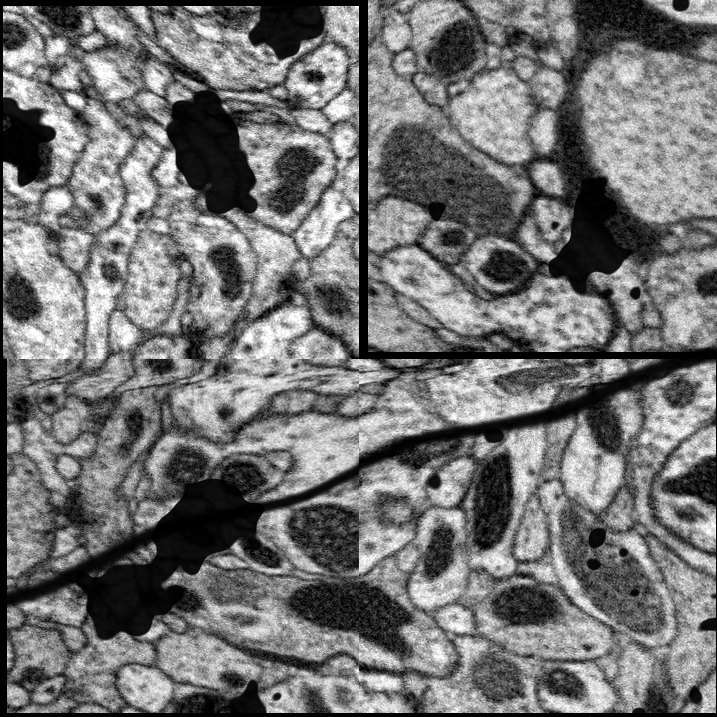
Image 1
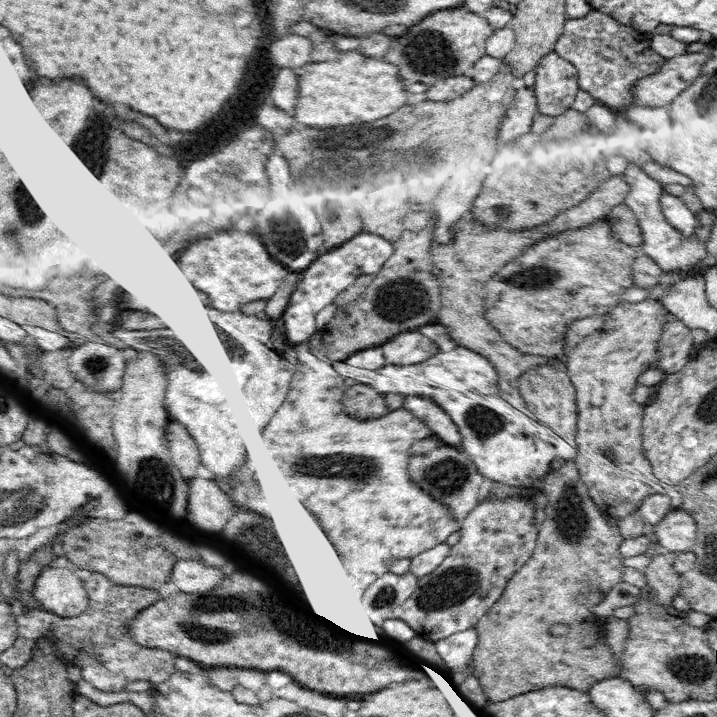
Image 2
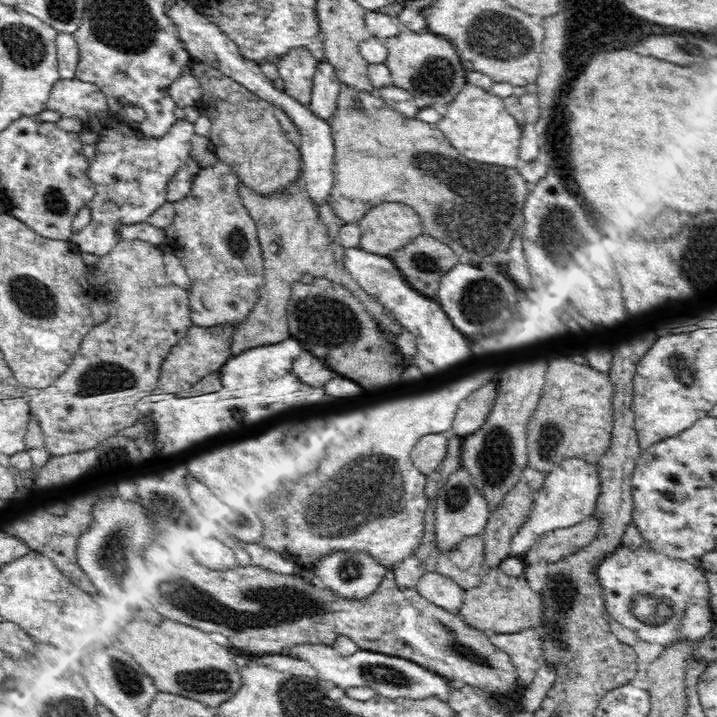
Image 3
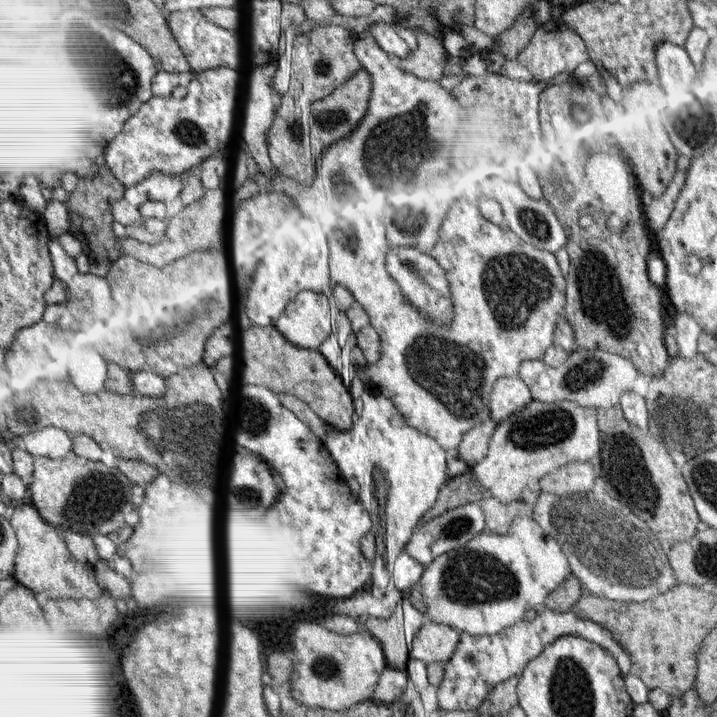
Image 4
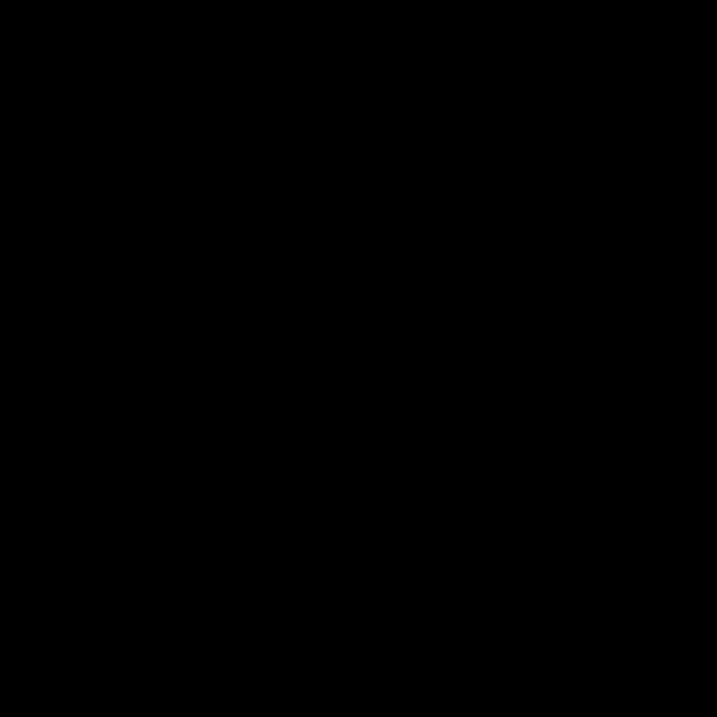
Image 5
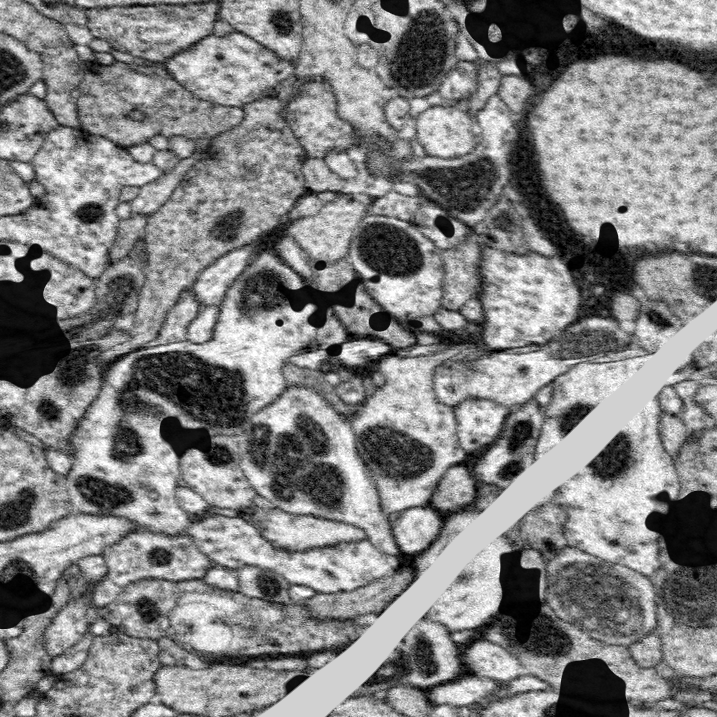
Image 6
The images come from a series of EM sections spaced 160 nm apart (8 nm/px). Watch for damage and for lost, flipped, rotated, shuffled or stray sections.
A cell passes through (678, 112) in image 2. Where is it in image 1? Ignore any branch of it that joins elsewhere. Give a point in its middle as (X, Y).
(114, 73)

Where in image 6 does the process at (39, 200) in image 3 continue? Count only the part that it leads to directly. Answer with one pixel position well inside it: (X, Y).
(15, 134)

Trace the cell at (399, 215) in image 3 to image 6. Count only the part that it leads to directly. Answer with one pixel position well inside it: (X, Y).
(326, 236)

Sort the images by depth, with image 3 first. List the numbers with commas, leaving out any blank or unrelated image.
3, 2, 1, 4, 6

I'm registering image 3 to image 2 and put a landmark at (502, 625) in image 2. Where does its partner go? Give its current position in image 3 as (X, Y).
(96, 523)

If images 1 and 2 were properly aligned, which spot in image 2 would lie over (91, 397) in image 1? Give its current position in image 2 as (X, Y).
(619, 483)

